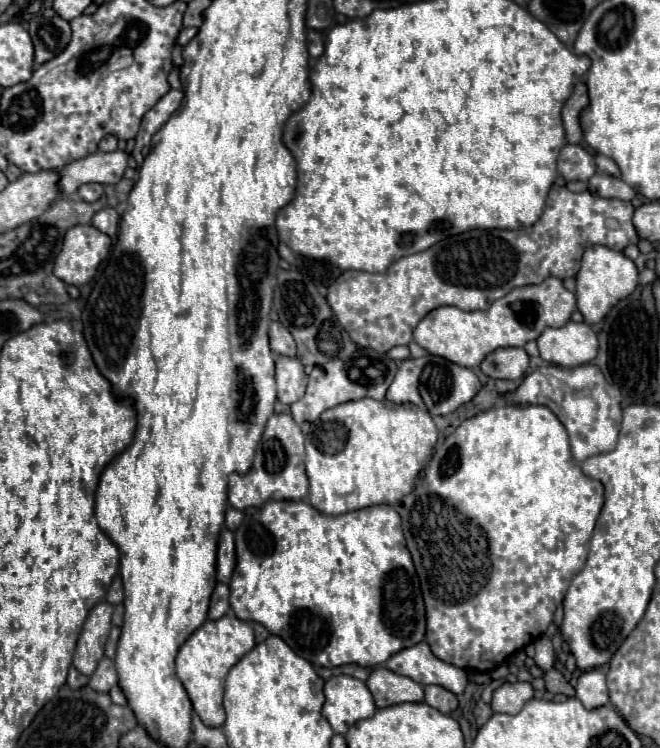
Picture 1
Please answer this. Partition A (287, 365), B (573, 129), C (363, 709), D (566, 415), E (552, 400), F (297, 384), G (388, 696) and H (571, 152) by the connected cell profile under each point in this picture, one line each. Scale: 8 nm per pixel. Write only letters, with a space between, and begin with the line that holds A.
A F
B
C
D E
G
H

